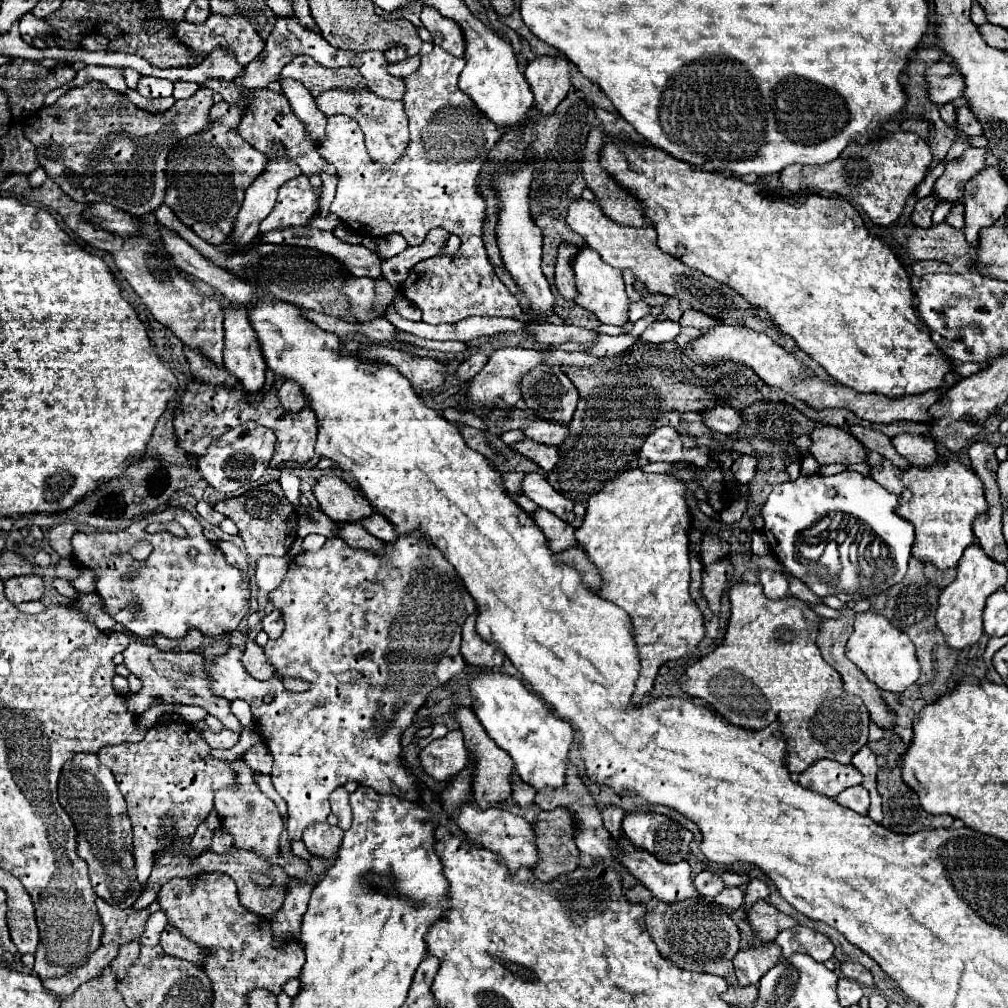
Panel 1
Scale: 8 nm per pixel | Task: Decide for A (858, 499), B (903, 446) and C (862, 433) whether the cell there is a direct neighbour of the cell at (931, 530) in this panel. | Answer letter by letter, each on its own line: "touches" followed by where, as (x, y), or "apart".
A: touches (896, 512)
B: touches (927, 464)
C: touches (895, 464)

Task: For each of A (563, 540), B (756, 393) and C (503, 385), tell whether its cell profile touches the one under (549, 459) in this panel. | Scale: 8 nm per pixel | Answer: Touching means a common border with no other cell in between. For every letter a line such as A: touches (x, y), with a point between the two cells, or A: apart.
A: apart
B: touches (556, 461)
C: apart

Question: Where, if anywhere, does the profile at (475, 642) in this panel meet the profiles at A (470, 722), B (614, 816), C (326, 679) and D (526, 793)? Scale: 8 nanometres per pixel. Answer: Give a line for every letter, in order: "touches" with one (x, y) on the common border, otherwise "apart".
A: apart
B: apart
C: touches (461, 637)
D: apart

